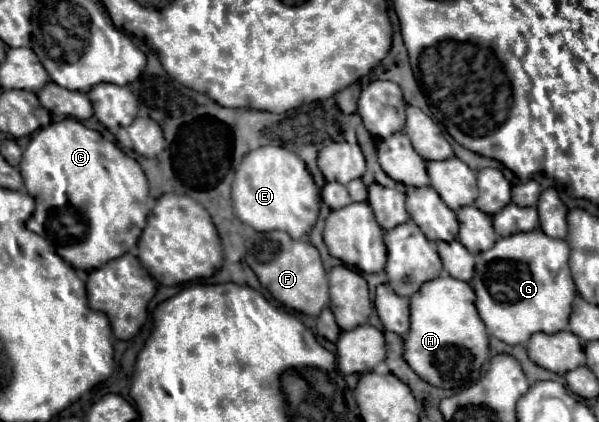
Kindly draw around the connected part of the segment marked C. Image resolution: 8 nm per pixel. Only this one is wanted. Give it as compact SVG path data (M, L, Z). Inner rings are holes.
M75 119L51 123L33 135L29 147L23 151L19 169L27 193L35 198L32 220L26 223L29 230L44 235L46 216L52 207L83 209L89 221L85 241L55 249L69 265L83 271L99 269L107 261L121 257L135 247L149 211L147 179L139 163L125 155L115 143L107 141L101 133L87 129Z

